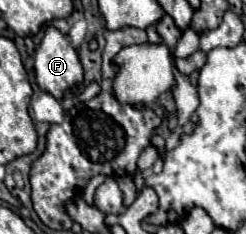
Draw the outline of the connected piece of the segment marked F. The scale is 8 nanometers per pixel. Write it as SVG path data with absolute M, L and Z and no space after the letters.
M54 26L46 28L44 38L36 48L34 72L38 86L58 100L68 88L82 84L84 80L78 52L72 48L70 40Z

